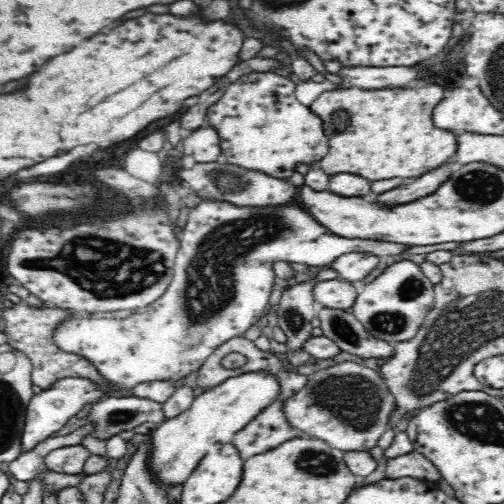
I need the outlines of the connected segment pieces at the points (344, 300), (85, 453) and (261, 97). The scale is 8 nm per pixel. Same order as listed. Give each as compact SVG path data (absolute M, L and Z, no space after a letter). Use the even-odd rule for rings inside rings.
M338 279L318 281L314 285L314 298L317 305L346 310L354 306L359 286Z
M82 444L62 446L54 448L44 456L44 464L47 469L64 474L74 474L83 470L86 459L91 455L90 451Z
M252 72L230 84L224 96L208 108L208 124L218 130L228 164L290 178L298 164L310 165L326 156L328 138L322 119L296 100L294 84L274 72Z

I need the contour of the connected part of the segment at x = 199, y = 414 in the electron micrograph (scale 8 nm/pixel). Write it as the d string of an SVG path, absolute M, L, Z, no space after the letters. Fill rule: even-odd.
M270 371L245 373L224 380L219 386L196 396L191 408L179 416L167 419L150 435L153 437L149 468L157 474L166 488L184 484L190 472L204 458L208 448L216 443L231 442L233 436L248 426L260 412L264 412L281 392L280 381Z

